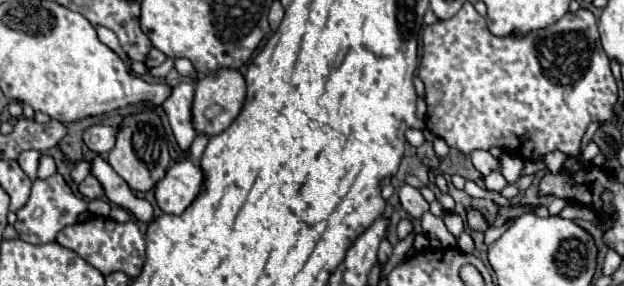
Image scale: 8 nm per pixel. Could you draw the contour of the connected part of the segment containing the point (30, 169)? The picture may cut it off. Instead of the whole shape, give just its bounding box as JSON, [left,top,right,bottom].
[17,150,39,180]

